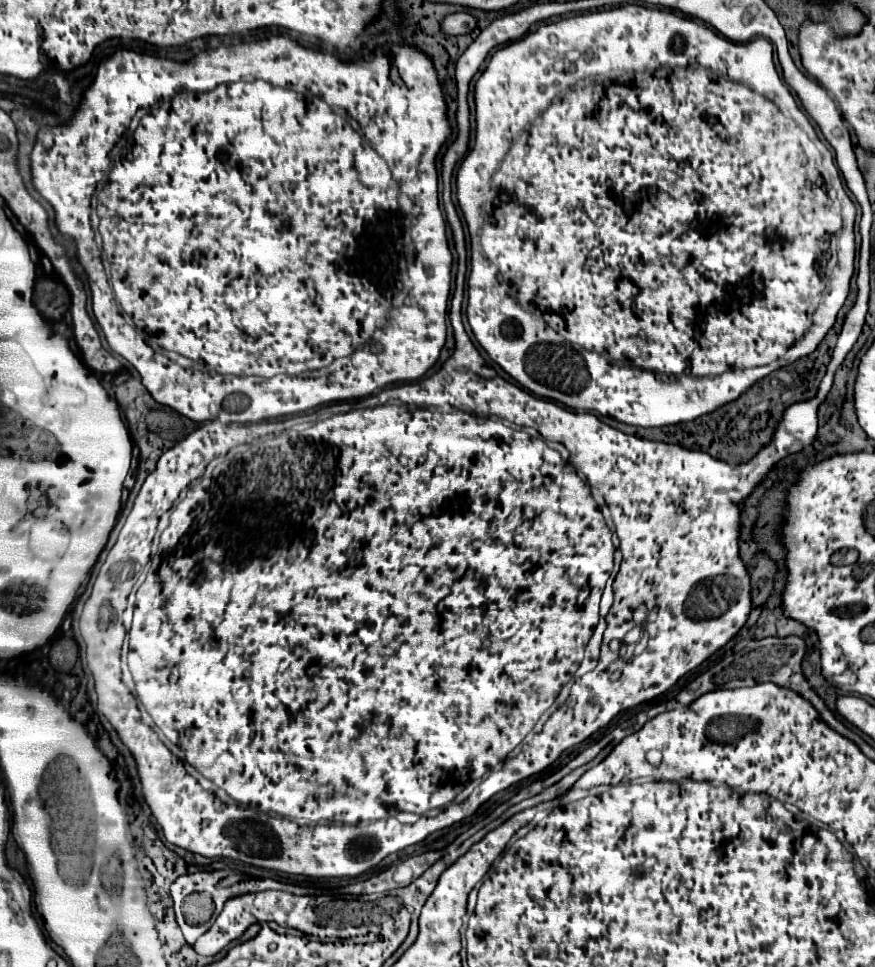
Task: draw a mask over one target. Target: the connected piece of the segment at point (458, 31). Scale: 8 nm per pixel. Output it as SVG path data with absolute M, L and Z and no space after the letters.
M454 13L454 15L448 15L442 23L442 29L450 35L464 35L464 33L470 33L474 31L478 25L478 19L470 13Z

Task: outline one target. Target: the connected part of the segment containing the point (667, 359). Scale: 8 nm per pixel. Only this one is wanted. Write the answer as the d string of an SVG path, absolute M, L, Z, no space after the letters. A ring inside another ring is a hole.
M634 3L614 7L608 11L580 13L580 15L558 19L558 23L540 25L536 31L528 33L526 37L500 47L490 57L490 63L486 65L484 73L476 81L474 103L476 103L474 145L462 159L456 173L458 205L464 213L468 231L472 233L466 317L476 341L488 353L488 357L494 363L498 363L516 383L520 383L532 395L550 399L558 405L566 405L578 411L598 411L604 417L612 417L616 421L634 427L664 427L664 425L686 423L706 413L712 413L726 403L736 401L742 393L746 393L754 383L758 383L766 375L798 361L800 357L810 355L834 326L836 315L848 297L850 279L855 272L856 207L844 191L840 173L832 163L830 151L818 139L814 127L808 123L808 117L802 113L790 89L780 79L772 57L772 43L768 39L758 37L748 43L732 43L694 19L682 17L666 9L650 9ZM552 39L556 39L560 47L576 47L576 55L574 53L568 55L568 59L574 61L576 65L576 81L572 85L568 77L564 79L564 75L554 71L554 57L550 57L552 43L554 43ZM694 61L704 67L720 67L720 73L724 73L726 77L720 77L720 73L712 73L712 69L664 69L666 73L664 79L654 77L654 73L662 65L684 67ZM608 71L640 71L640 73L608 73ZM792 119L802 119L802 129ZM622 157L640 157L640 161L622 159ZM488 181L490 181L490 191L488 197L484 199L486 221L480 227L482 187L488 187Z

